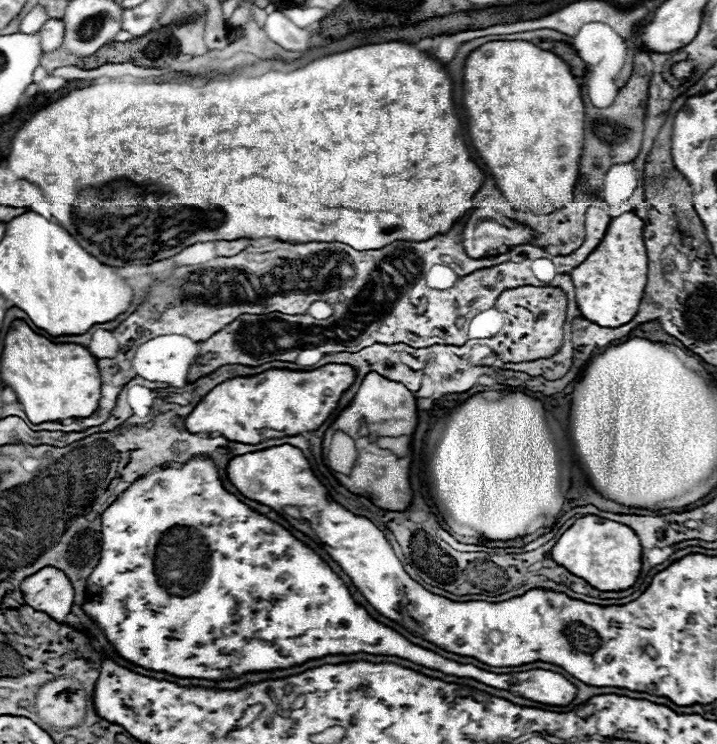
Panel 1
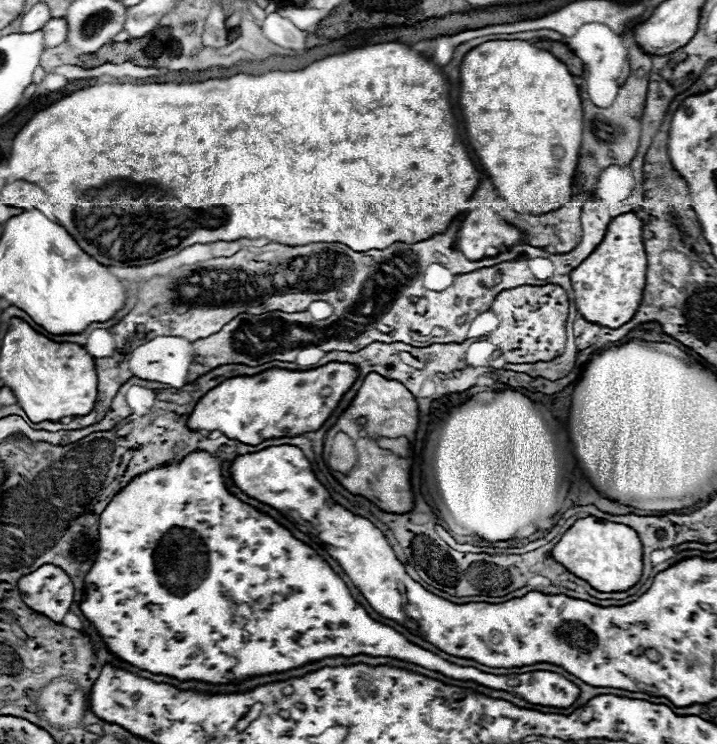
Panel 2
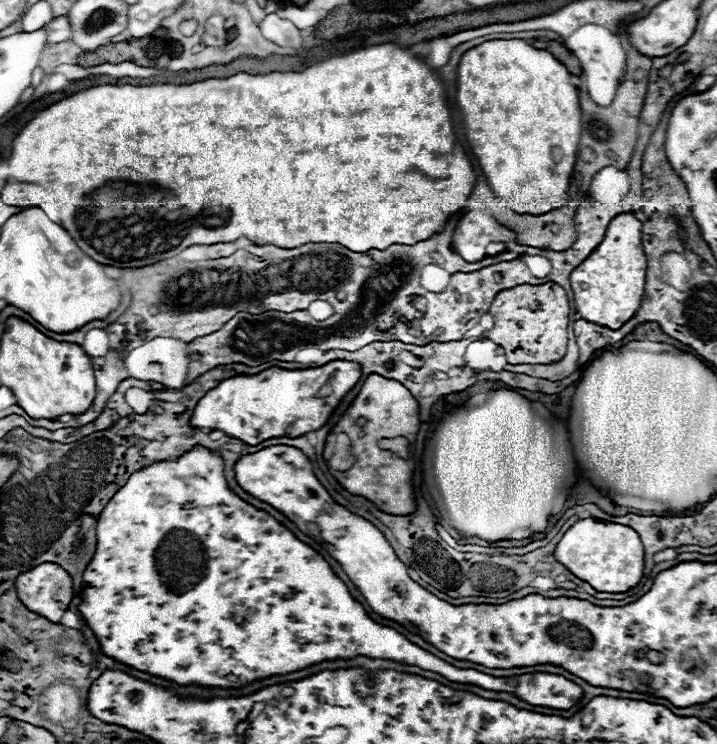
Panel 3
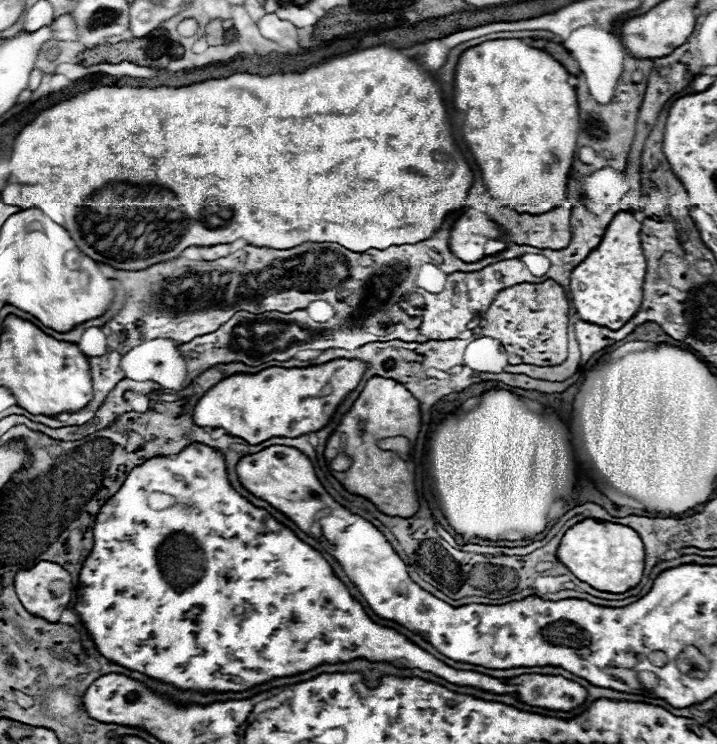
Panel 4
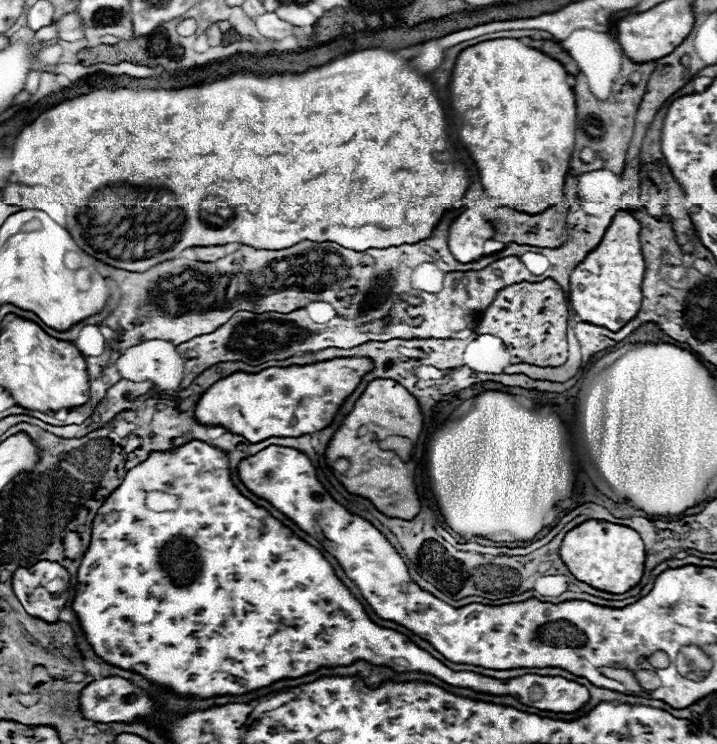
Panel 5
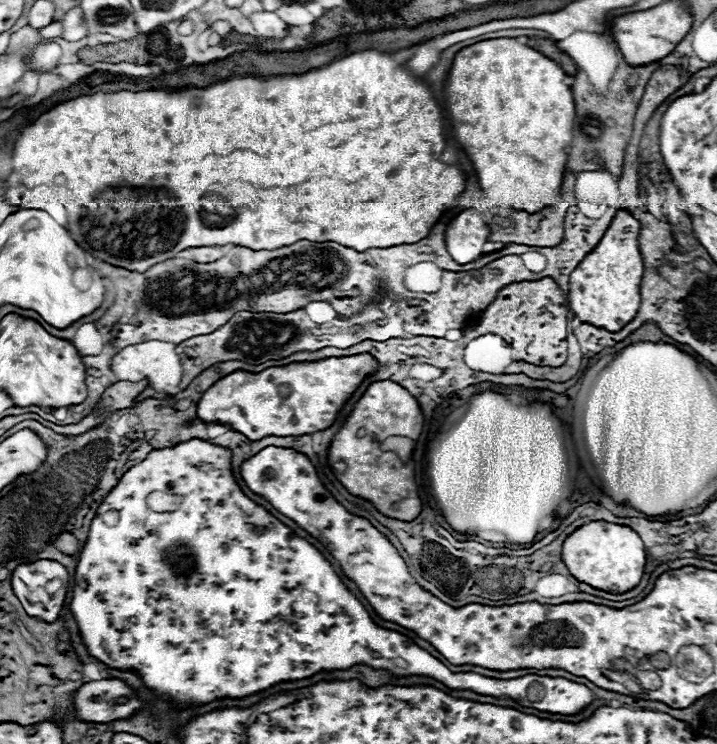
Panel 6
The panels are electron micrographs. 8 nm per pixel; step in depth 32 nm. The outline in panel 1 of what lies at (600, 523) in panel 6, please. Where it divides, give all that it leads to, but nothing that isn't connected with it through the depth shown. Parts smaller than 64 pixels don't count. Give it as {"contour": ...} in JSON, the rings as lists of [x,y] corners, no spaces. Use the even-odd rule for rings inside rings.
{"contour":[[[594,514],[578,518],[552,548],[552,558],[570,574],[584,578],[598,590],[626,590],[640,576],[642,546],[632,528]]]}

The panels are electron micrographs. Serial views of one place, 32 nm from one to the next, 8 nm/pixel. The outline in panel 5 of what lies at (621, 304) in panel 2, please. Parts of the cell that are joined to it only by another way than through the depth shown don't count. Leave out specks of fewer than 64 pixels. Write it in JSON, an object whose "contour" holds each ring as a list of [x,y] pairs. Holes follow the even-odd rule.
{"contour":[[[618,212],[600,244],[570,274],[570,306],[582,322],[620,330],[642,302],[642,280],[646,262],[640,248],[640,222],[630,212]]]}

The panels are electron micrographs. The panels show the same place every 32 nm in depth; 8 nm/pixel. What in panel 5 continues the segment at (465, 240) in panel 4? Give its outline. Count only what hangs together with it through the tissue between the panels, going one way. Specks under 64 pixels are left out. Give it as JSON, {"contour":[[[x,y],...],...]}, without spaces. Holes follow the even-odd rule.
{"contour":[[[468,208],[452,222],[448,232],[448,248],[456,260],[464,264],[474,262],[484,256],[482,246],[486,240],[494,238],[494,234],[494,226],[484,220],[480,212]]]}

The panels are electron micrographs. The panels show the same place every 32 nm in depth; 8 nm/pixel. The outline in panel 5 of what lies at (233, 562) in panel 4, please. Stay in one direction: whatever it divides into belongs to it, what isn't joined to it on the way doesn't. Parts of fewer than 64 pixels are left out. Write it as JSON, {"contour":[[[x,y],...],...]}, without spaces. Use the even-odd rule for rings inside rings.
{"contour":[[[192,440],[176,452],[156,452],[132,468],[120,488],[102,504],[92,524],[90,548],[78,570],[72,610],[94,652],[108,664],[136,670],[150,682],[168,686],[176,694],[196,694],[200,698],[244,694],[282,678],[304,676],[320,666],[348,666],[354,660],[366,660],[398,672],[428,672],[452,686],[496,696],[514,696],[522,704],[540,710],[574,712],[588,702],[588,690],[562,676],[524,674],[508,682],[476,672],[446,670],[448,666],[418,648],[404,634],[374,624],[362,604],[338,580],[320,550],[300,540],[264,508],[244,498],[228,474],[226,452]],[[152,490],[174,494],[180,506],[164,512],[150,510],[146,496]]]}

